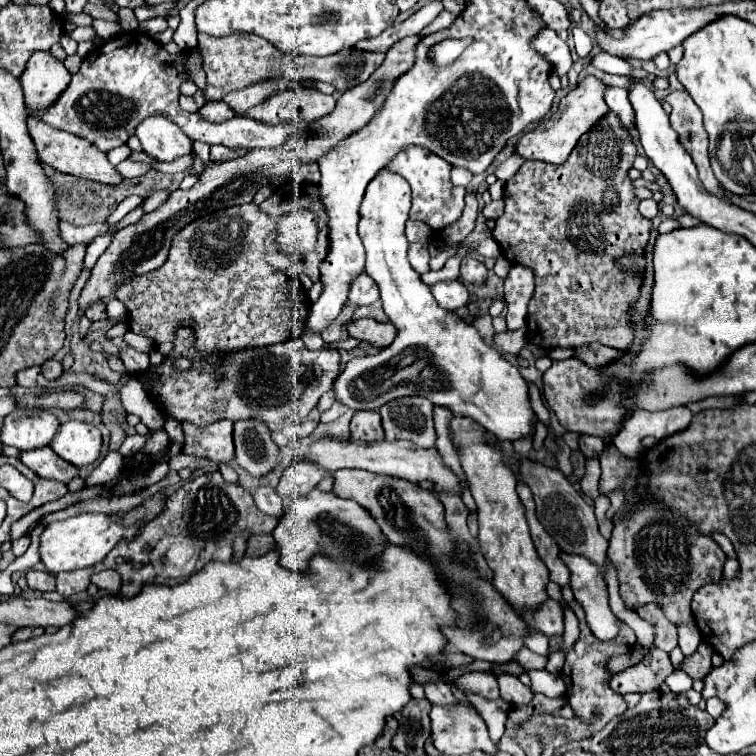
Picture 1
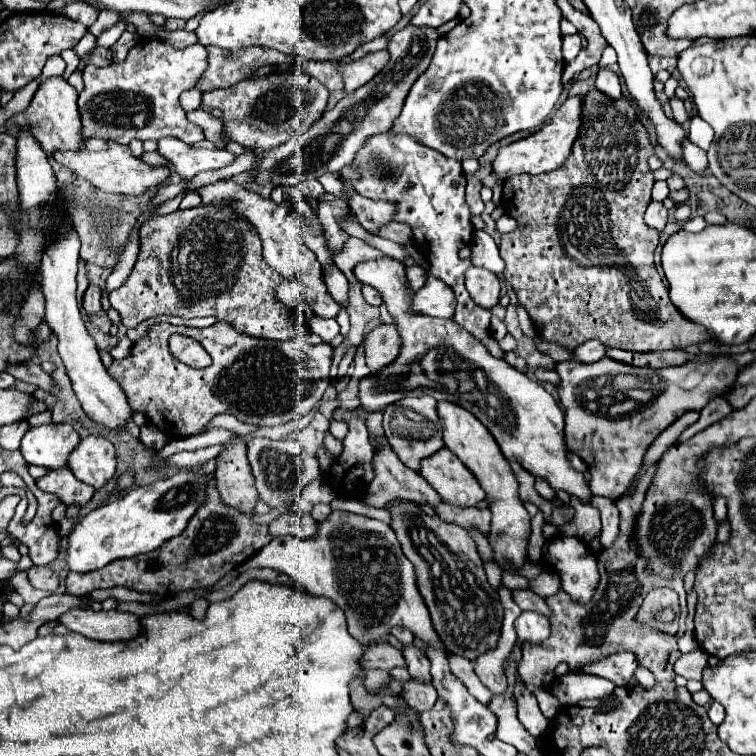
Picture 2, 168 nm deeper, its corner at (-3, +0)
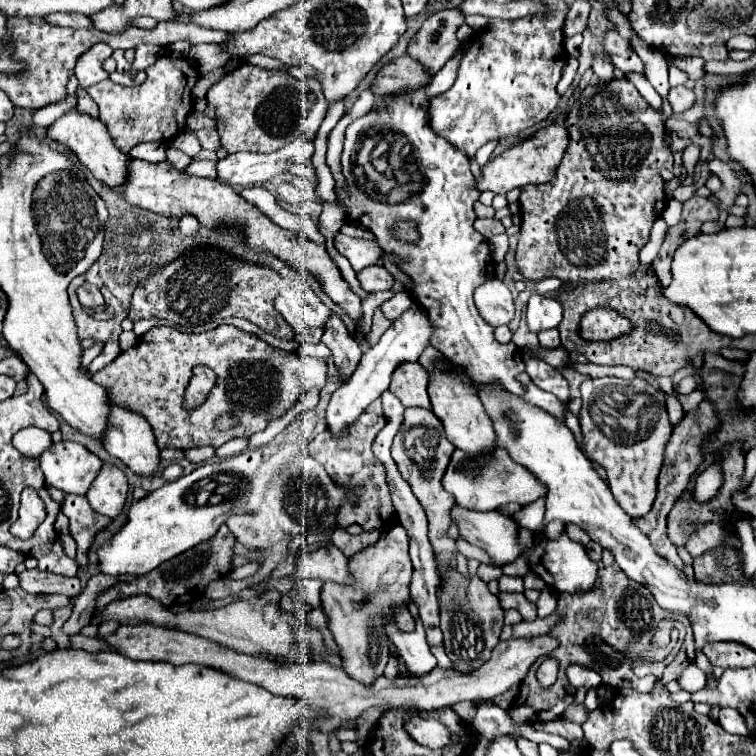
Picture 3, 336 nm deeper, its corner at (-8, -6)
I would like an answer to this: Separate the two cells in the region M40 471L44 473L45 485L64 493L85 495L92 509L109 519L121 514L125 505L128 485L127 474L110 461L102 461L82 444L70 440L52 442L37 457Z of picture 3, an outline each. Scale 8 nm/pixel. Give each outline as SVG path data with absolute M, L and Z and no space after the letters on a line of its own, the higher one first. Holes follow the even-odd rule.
M70 440L52 442L37 457L45 485L64 493L85 495L103 464L82 444Z
M103 461L85 496L95 512L113 519L123 510L129 492L128 485L125 472L116 464Z

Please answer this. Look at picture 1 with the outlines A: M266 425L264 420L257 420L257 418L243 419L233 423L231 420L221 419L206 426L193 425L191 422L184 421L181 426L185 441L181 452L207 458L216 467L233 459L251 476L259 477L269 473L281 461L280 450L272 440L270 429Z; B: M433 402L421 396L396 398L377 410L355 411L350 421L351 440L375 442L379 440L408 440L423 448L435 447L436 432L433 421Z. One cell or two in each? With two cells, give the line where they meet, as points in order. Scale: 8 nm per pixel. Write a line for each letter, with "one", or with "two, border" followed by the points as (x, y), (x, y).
A: two, border (233, 423), (231, 434), (234, 451), (233, 458)
B: two, border (379, 411), (380, 423), (385, 438)

